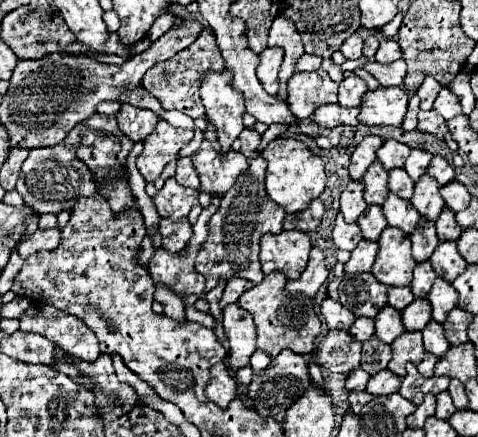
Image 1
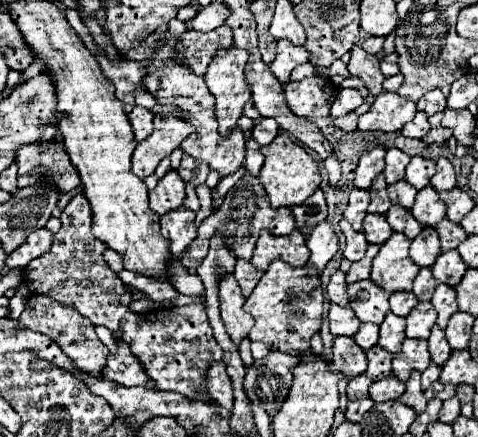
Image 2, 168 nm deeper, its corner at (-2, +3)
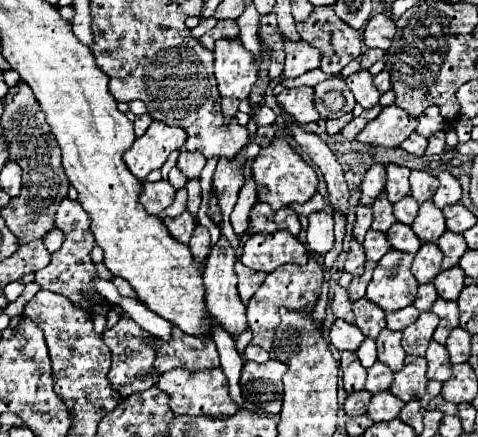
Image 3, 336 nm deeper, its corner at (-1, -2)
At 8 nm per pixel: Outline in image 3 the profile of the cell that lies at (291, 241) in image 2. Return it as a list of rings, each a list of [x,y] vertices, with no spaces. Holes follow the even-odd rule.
[[[279,230],[273,234],[251,234],[239,260],[253,270],[271,272],[283,264],[305,264],[309,252],[295,236]]]

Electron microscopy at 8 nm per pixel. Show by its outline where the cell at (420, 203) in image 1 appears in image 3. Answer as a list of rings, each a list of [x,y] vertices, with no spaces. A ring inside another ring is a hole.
[[[429,200],[419,208],[419,214],[413,222],[413,232],[419,236],[421,242],[437,242],[445,234],[445,218],[439,208]]]

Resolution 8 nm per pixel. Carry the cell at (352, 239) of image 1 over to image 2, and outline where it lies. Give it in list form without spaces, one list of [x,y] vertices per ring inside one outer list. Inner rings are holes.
[[[342,219],[340,221],[340,229],[346,237],[346,247],[344,247],[344,257],[350,261],[358,261],[364,257],[364,251],[368,247],[368,241],[364,237],[362,231],[354,231],[352,227],[348,227],[348,221]]]

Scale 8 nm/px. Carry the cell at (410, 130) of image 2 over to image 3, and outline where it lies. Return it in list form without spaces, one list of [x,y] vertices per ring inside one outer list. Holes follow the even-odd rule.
[[[413,132],[413,134],[401,144],[401,148],[403,148],[405,152],[413,154],[413,156],[423,156],[425,150],[427,150],[427,138],[423,138],[423,136],[419,136],[417,132]]]

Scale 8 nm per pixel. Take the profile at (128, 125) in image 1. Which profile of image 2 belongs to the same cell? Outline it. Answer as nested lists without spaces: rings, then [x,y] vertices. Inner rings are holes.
[[[134,107],[130,113],[128,113],[128,121],[134,129],[134,135],[136,135],[136,141],[142,141],[146,139],[152,131],[154,131],[154,125],[152,125],[152,119],[154,119],[154,113],[146,107]]]

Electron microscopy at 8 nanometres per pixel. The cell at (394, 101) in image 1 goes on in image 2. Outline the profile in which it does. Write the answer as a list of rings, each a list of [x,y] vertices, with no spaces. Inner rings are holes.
[[[382,91],[376,95],[368,113],[360,115],[358,129],[362,131],[400,131],[416,113],[416,103],[398,93]]]

